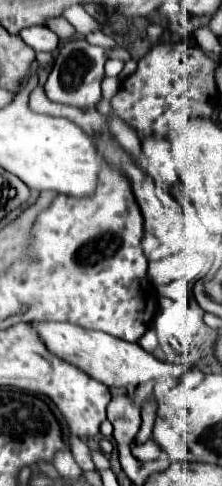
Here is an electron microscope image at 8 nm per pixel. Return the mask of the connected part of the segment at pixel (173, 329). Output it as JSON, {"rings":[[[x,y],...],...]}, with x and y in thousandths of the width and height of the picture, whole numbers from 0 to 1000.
{"rings":[[[716,617],[721,642],[694,658],[694,677],[712,693],[712,712],[689,722],[703,737],[752,745],[788,745],[815,737],[815,685],[851,679],[896,679],[896,671],[923,671],[914,652],[923,640],[896,628],[856,628],[860,617],[838,621],[793,621],[793,617]]]}

